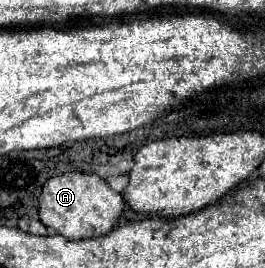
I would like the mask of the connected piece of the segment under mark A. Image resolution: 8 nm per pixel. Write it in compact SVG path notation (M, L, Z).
M64 173L52 177L42 187L40 221L66 239L92 239L110 233L124 211L124 199L104 179L88 173Z

